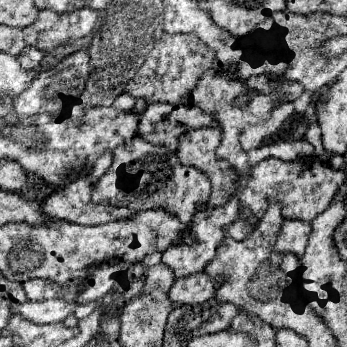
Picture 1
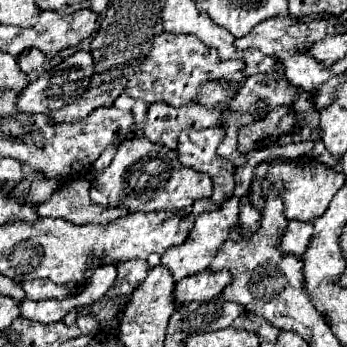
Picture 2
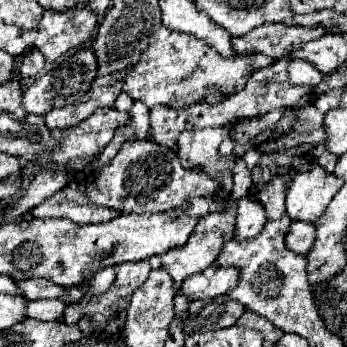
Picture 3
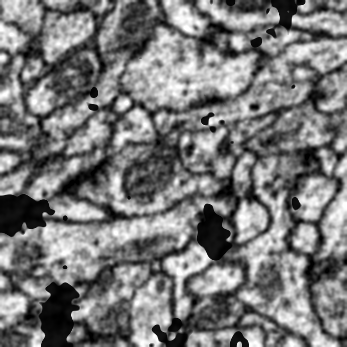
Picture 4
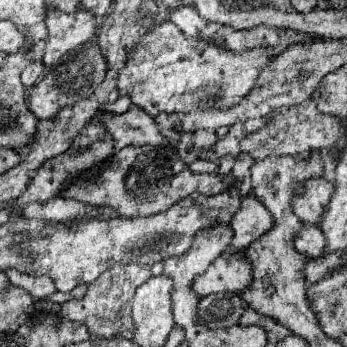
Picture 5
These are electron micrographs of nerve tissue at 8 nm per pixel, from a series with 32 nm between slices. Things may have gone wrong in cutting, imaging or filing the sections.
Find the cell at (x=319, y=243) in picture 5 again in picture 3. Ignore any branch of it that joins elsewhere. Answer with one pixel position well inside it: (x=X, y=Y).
(x=300, y=239)

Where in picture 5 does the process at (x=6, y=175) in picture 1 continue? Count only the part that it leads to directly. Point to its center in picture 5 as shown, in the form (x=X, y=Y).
(x=4, y=159)

